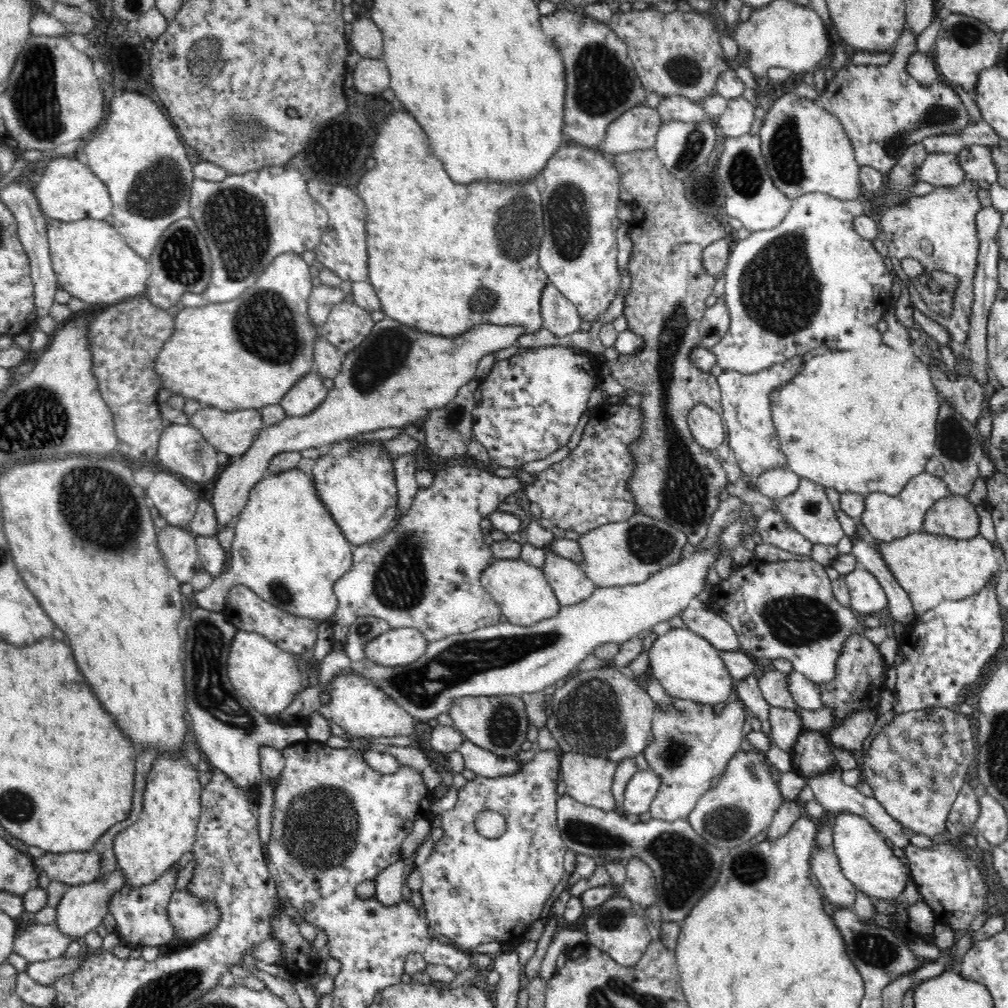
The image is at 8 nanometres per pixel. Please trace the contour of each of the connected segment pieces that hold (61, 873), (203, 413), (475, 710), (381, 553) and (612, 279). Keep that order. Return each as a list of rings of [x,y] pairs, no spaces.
[[[95,849],[68,854],[46,852],[40,858],[34,859],[33,865],[46,871],[50,881],[67,886],[92,883],[101,874],[100,857]]]
[[[202,405],[190,417],[190,424],[204,435],[209,444],[230,458],[243,456],[264,428],[256,410],[222,411],[209,405]]]
[[[458,696],[456,700],[452,700],[448,714],[453,720],[452,727],[460,732],[464,739],[500,757],[517,758],[518,753],[522,752],[522,744],[528,738],[528,717],[525,702],[520,696]]]
[[[442,464],[432,470],[432,475],[434,475],[434,482],[432,482],[432,486],[426,486],[426,488],[421,487],[418,492],[416,492],[416,496],[414,496],[414,502],[412,502],[410,510],[406,511],[403,514],[404,516],[400,516],[400,518],[392,524],[386,535],[380,536],[378,540],[374,540],[374,542],[370,542],[370,544],[362,544],[362,546],[351,545],[352,566],[350,566],[350,570],[348,570],[342,578],[338,578],[338,580],[336,580],[336,584],[334,584],[334,592],[336,599],[338,599],[338,610],[336,610],[336,614],[334,614],[334,618],[331,623],[333,626],[332,637],[334,638],[334,648],[344,648],[347,640],[348,629],[352,628],[354,620],[364,616],[380,618],[382,621],[386,621],[387,624],[394,629],[418,629],[422,635],[426,637],[426,640],[429,643],[442,640],[442,638],[452,636],[452,634],[466,634],[474,632],[474,630],[478,630],[486,626],[492,626],[500,622],[500,607],[490,594],[486,592],[486,589],[482,586],[480,580],[480,576],[482,572],[484,572],[484,569],[488,568],[488,566],[490,566],[490,564],[492,564],[495,560],[491,547],[484,541],[480,528],[480,522],[484,518],[488,517],[488,514],[496,511],[498,504],[500,504],[500,502],[504,502],[504,499],[508,498],[510,494],[518,492],[518,490],[523,490],[522,482],[518,477],[499,477],[495,475],[491,469],[481,470],[476,467],[463,467],[460,464]]]
[[[580,144],[562,146],[554,154],[540,174],[541,205],[544,222],[544,236],[541,236],[538,262],[548,275],[549,281],[572,303],[576,305],[581,320],[590,324],[600,322],[600,316],[608,310],[610,302],[620,290],[620,270],[616,255],[616,232],[620,229],[616,213],[620,200],[620,173],[606,160],[598,148]]]

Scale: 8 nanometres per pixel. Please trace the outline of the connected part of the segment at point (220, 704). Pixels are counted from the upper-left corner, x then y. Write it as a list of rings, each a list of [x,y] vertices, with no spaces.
[[[197,606],[191,611],[190,626],[186,632],[186,638],[183,642],[184,650],[184,686],[186,687],[186,716],[190,730],[194,730],[197,743],[200,745],[201,752],[206,754],[208,762],[212,768],[216,768],[228,775],[240,789],[252,793],[252,790],[259,786],[266,778],[262,776],[262,767],[260,767],[259,751],[262,745],[272,745],[276,748],[288,746],[290,743],[306,741],[306,725],[285,727],[273,717],[260,714],[244,695],[238,693],[238,689],[230,683],[228,677],[228,652],[230,644],[236,634],[236,626],[228,622],[226,615],[214,611],[208,611]]]

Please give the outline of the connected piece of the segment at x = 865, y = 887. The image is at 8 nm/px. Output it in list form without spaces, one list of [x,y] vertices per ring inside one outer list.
[[[852,812],[837,813],[834,820],[834,827],[832,828],[832,848],[834,848],[836,856],[838,857],[841,872],[852,885],[856,886],[856,889],[864,893],[871,900],[898,901],[898,898],[900,898],[900,895],[906,889],[906,881],[910,875],[909,868],[901,862],[899,857],[894,855],[892,847],[886,844],[887,841],[870,824],[867,818]]]

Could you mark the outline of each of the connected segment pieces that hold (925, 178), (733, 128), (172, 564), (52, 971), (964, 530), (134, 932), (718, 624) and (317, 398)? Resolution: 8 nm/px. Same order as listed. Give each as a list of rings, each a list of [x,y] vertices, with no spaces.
[[[929,153],[915,174],[916,182],[926,182],[934,187],[956,187],[964,182],[965,172],[954,154]]]
[[[730,98],[726,102],[726,110],[716,120],[716,127],[728,137],[739,137],[746,134],[754,122],[755,107],[747,99]]]
[[[171,525],[157,530],[158,549],[166,567],[181,583],[191,583],[194,574],[201,570],[194,538],[190,532]]]
[[[84,946],[78,957],[66,959],[63,955],[52,960],[29,963],[25,973],[28,974],[30,978],[33,978],[38,984],[52,987],[57,978],[73,971],[90,953],[102,950],[102,947],[98,950],[94,950]]]
[[[950,494],[940,498],[926,512],[924,533],[968,540],[979,535],[980,520],[967,497]]]
[[[177,864],[159,877],[154,883],[143,886],[124,885],[110,900],[109,912],[117,923],[121,942],[128,946],[160,946],[170,944],[176,938],[176,931],[168,918],[167,907],[176,890]]]
[[[686,608],[680,614],[687,628],[704,637],[719,651],[738,652],[742,650],[736,631],[720,615],[709,609]]]
[[[313,369],[282,398],[281,405],[288,417],[304,417],[314,413],[326,399],[329,390],[322,376]]]

